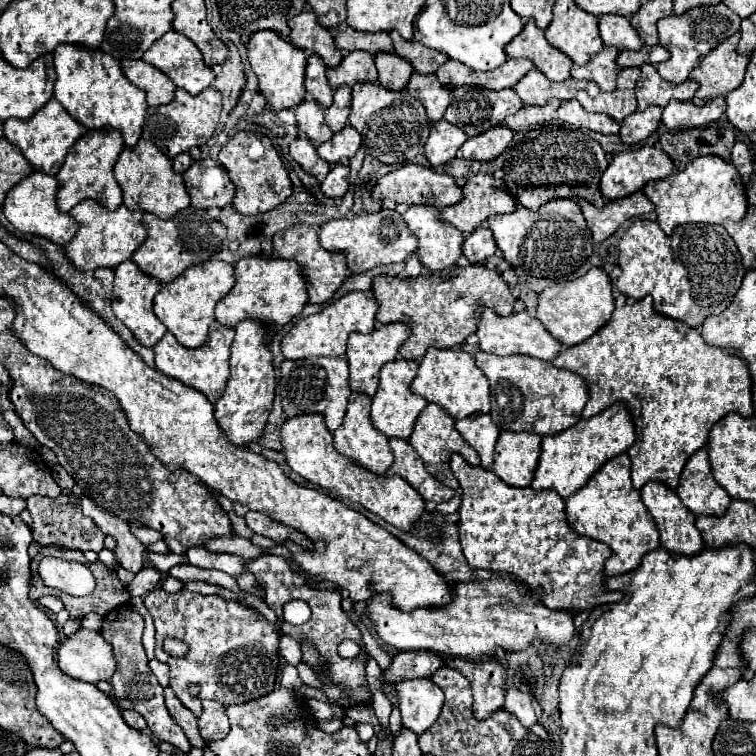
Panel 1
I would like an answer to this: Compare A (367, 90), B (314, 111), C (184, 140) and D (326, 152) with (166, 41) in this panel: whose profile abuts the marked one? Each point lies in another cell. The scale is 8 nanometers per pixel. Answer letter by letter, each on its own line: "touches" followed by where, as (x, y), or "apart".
A: apart
B: apart
C: touches (191, 93)
D: apart

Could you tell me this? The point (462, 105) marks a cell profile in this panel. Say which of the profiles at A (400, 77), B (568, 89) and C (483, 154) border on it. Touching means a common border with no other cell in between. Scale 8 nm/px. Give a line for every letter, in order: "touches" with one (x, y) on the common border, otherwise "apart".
A: apart
B: touches (518, 96)
C: touches (486, 130)

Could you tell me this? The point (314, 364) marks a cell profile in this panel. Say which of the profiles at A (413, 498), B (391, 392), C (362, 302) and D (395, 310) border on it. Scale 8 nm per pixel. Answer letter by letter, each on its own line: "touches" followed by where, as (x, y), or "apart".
A: touches (313, 412)
B: apart
C: touches (315, 355)
D: apart

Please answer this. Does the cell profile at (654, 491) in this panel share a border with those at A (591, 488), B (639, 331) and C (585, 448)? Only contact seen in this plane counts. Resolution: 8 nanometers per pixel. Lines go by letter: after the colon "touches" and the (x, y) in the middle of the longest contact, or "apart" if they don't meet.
A: touches (650, 516)
B: touches (658, 481)
C: apart

